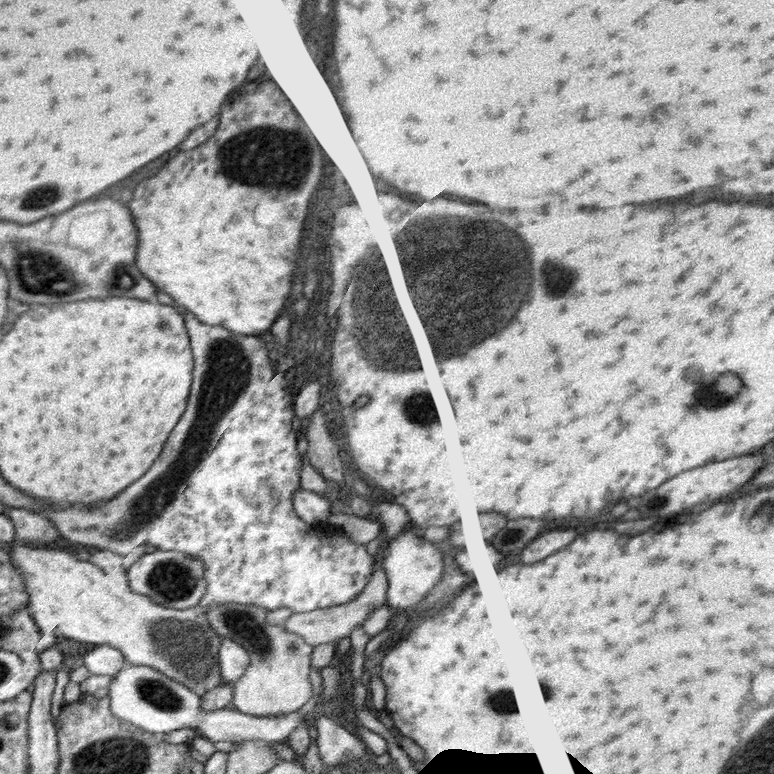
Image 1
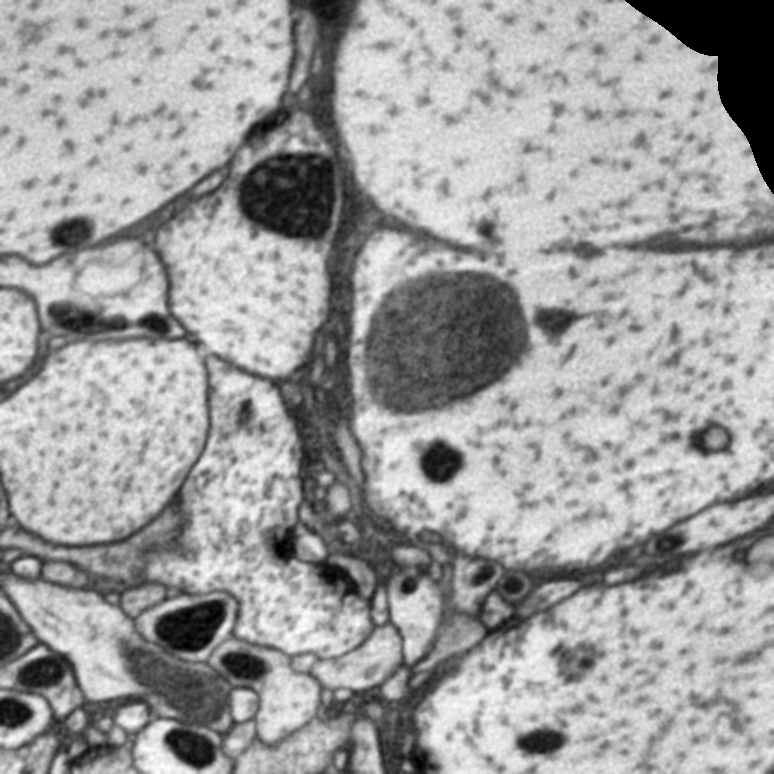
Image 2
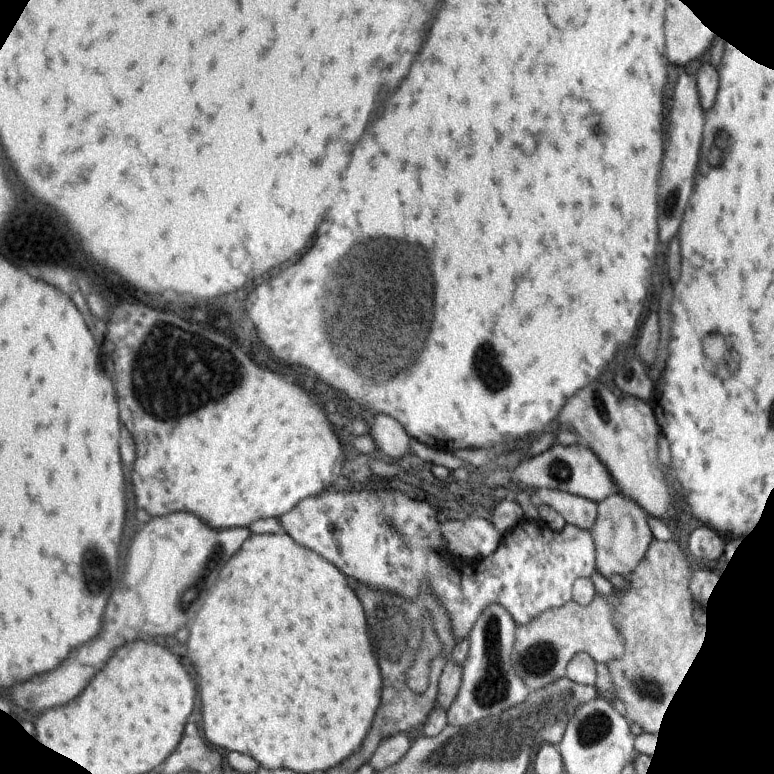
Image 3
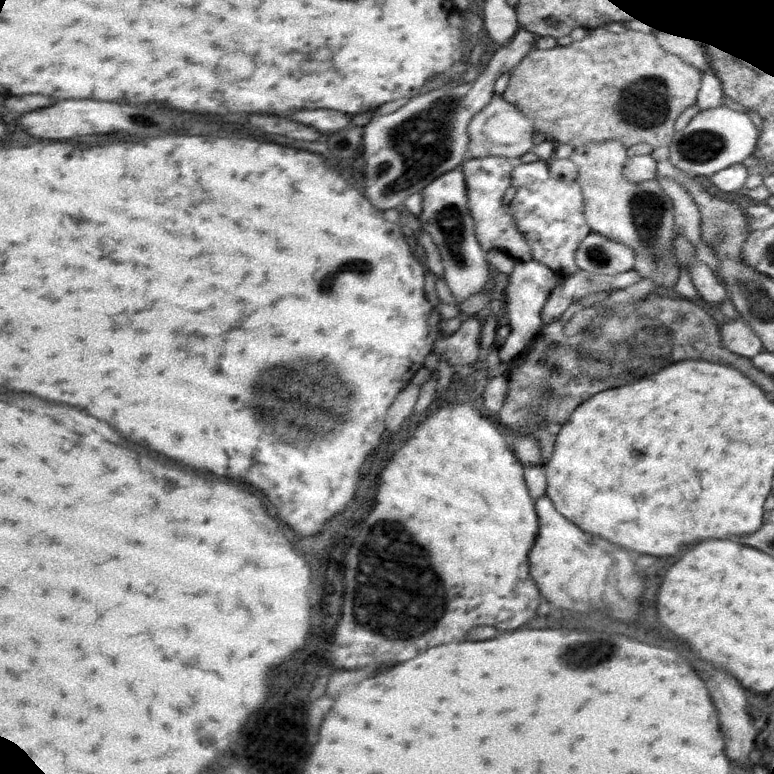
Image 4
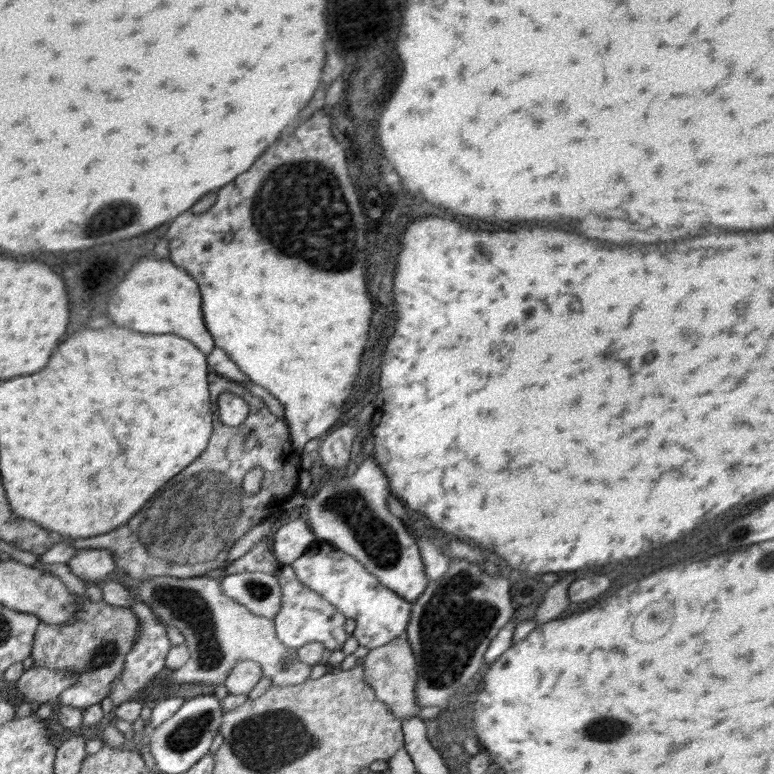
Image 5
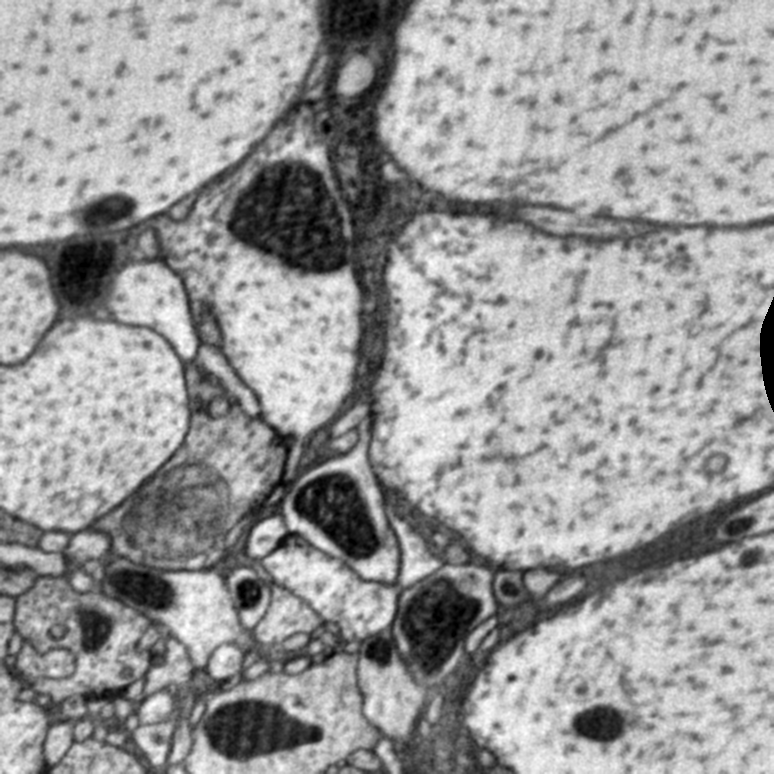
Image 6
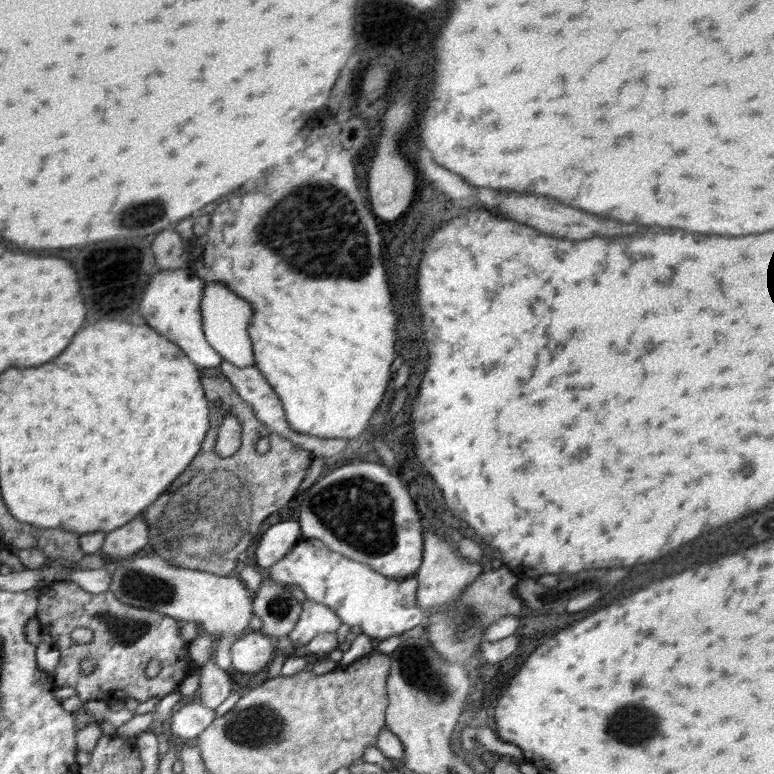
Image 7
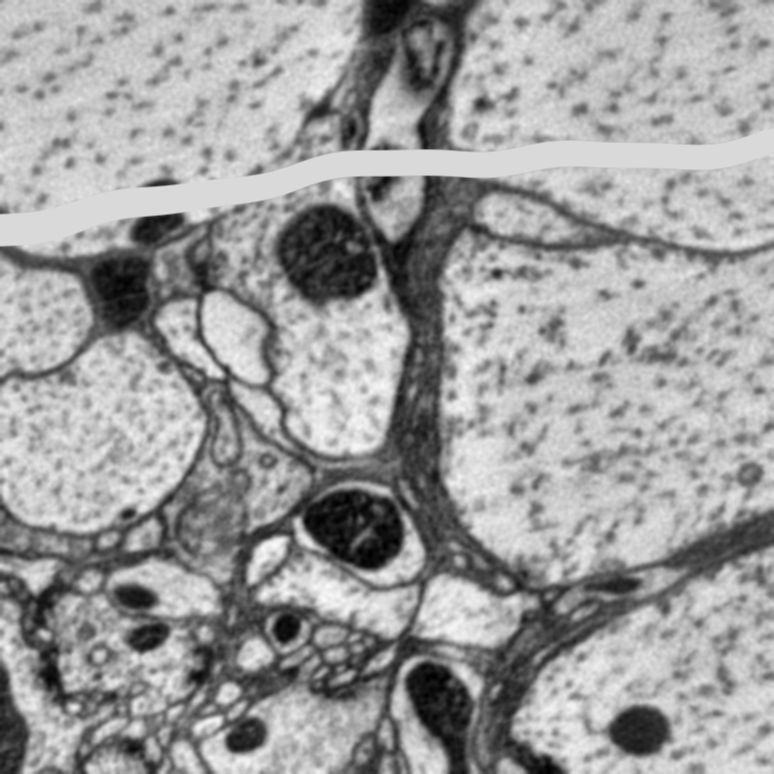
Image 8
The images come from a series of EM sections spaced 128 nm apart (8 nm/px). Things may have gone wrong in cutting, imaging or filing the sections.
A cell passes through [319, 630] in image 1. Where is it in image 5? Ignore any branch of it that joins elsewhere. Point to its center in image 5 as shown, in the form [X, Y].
[392, 670]

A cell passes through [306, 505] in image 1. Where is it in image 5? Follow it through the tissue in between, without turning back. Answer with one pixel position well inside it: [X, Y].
[294, 539]

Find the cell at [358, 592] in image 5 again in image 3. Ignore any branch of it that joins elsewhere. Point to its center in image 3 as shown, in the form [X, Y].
[580, 511]

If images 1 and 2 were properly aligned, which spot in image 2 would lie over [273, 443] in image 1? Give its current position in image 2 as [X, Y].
[279, 494]

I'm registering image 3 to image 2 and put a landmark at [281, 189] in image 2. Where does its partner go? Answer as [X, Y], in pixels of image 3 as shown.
[163, 379]

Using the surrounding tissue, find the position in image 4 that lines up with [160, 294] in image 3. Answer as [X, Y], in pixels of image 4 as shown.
[323, 624]

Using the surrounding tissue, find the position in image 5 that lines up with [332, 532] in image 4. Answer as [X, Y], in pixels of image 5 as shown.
[380, 232]

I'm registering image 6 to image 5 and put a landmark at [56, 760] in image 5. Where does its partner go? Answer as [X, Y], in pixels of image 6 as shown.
[34, 754]

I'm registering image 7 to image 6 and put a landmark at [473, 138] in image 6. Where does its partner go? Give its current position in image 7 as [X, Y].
[492, 142]

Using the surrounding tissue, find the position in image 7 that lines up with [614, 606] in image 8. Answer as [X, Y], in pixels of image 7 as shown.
[613, 598]

